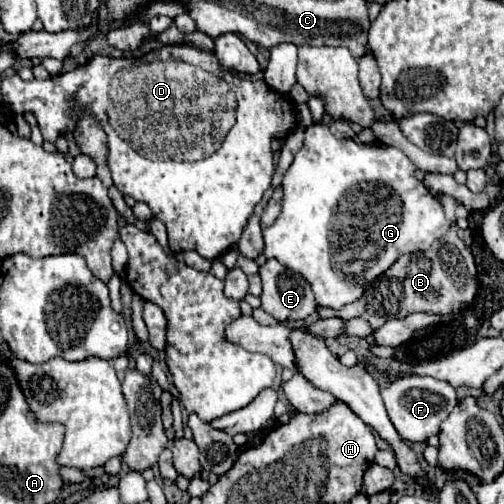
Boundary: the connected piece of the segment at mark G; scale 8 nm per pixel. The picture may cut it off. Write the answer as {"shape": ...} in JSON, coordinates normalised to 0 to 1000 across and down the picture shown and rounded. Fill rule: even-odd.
{"shape":[[[621,244],[605,256],[601,292],[585,304],[562,351],[558,427],[538,450],[522,454],[522,502],[601,546],[637,609],[677,613],[712,593],[724,565],[768,538],[788,506],[847,498],[891,450],[895,442],[879,423],[879,407],[823,351],[823,327],[815,327],[800,300],[764,284],[708,288],[700,276],[665,276],[649,248]]]}

